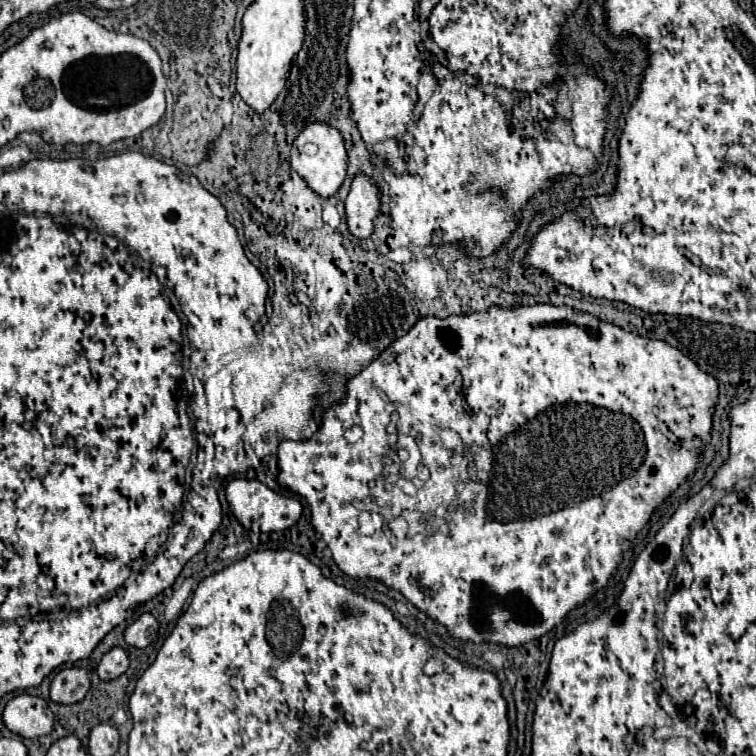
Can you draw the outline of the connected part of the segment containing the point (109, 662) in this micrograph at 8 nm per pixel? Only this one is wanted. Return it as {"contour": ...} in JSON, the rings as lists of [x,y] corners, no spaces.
{"contour":[[[116,646],[102,656],[102,660],[98,664],[98,676],[102,680],[114,680],[114,678],[122,676],[128,670],[128,666],[130,666],[130,660],[128,660],[126,650]]]}

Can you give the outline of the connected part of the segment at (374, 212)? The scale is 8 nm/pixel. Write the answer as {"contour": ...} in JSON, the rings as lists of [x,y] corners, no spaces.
{"contour":[[[356,174],[346,198],[348,230],[356,238],[368,238],[374,230],[374,220],[380,214],[380,186],[368,174]]]}

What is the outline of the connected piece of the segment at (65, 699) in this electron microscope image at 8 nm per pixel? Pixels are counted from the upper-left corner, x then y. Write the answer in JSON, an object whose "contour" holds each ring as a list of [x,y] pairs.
{"contour":[[[64,668],[60,670],[50,686],[50,698],[58,704],[74,704],[84,700],[90,690],[90,676],[84,668]]]}

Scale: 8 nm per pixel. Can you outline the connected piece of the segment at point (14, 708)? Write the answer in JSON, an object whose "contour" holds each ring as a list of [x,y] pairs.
{"contour":[[[30,694],[14,696],[4,708],[4,724],[22,738],[38,738],[46,736],[52,730],[54,714],[48,704]]]}

